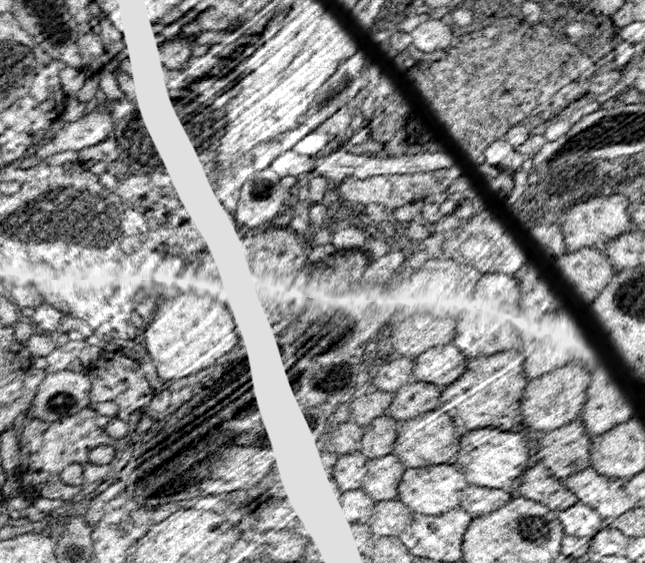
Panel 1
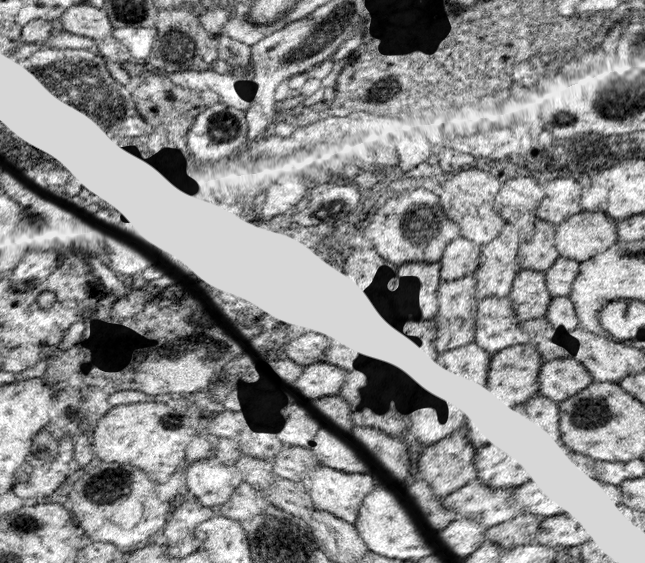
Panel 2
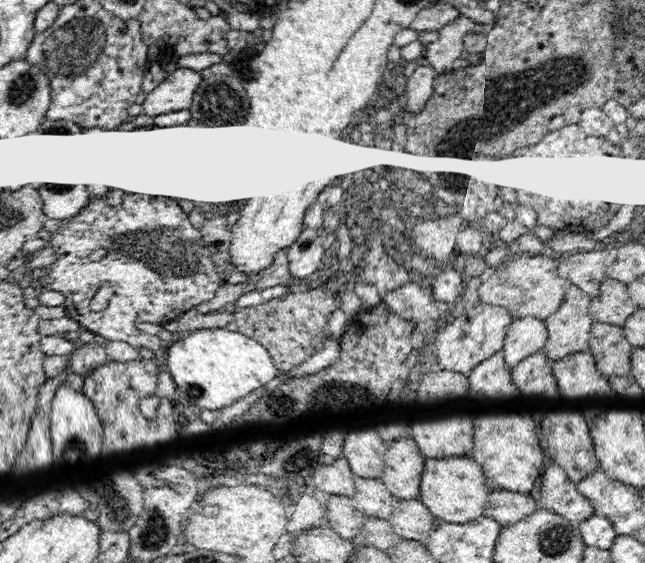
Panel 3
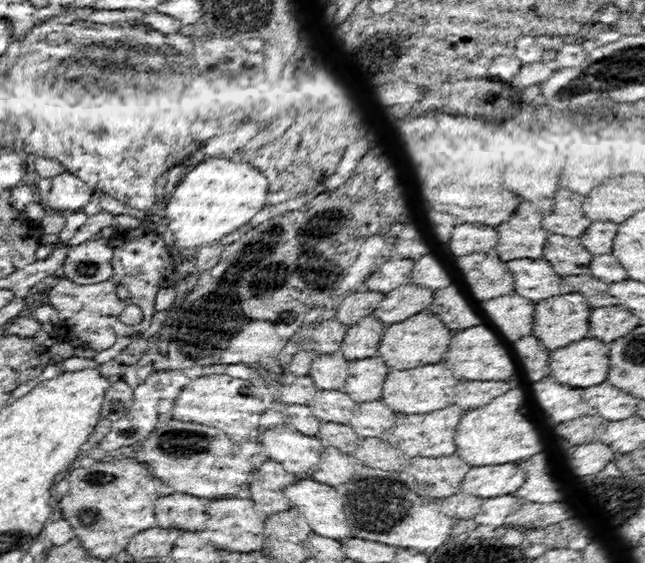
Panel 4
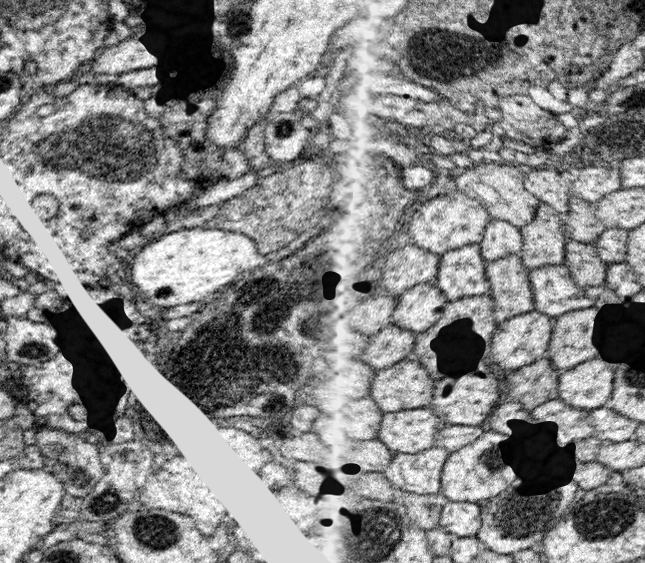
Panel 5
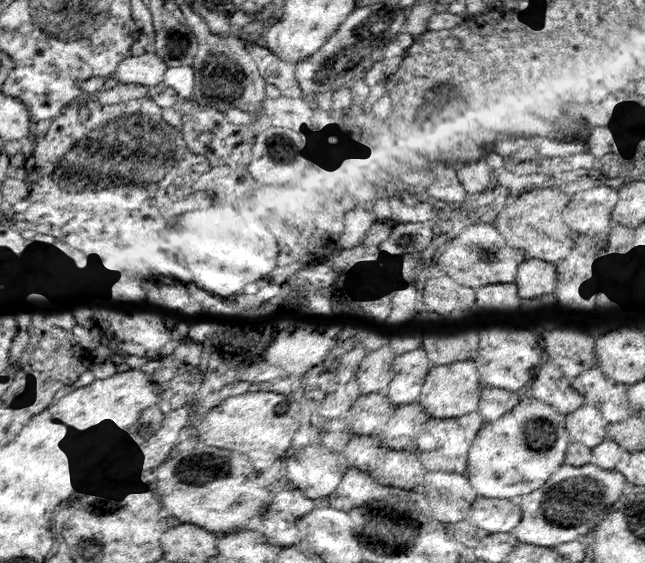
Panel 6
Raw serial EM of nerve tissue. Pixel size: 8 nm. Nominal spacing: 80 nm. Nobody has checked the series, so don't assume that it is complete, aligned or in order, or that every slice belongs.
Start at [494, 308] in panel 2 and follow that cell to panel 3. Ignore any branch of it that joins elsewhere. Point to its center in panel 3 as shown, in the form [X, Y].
[581, 384]

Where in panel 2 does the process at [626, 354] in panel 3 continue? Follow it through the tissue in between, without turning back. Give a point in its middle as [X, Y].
[531, 294]

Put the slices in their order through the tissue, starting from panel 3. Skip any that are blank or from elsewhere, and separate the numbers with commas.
3, 5, 1, 4, 6, 2

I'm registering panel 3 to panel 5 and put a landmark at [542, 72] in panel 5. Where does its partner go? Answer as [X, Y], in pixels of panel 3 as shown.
[596, 90]

